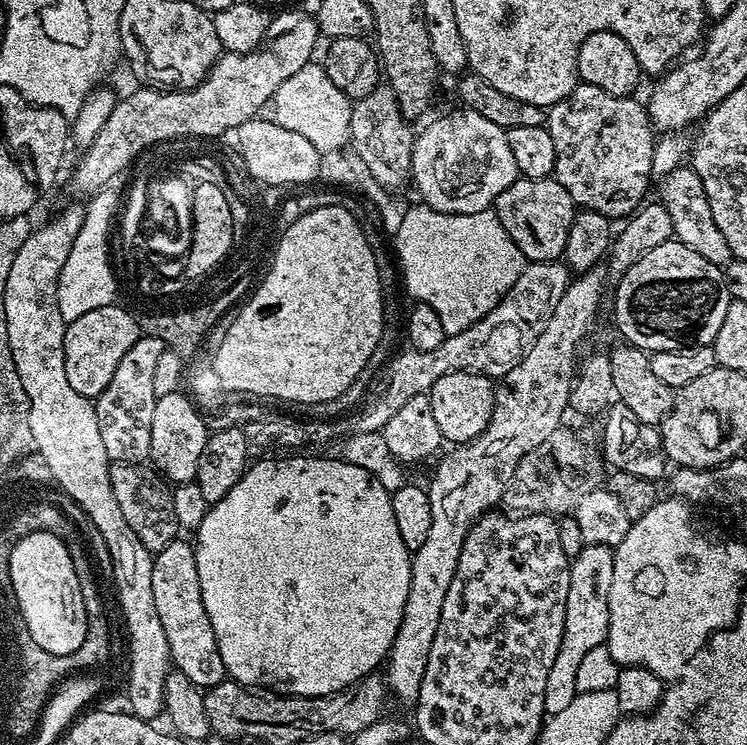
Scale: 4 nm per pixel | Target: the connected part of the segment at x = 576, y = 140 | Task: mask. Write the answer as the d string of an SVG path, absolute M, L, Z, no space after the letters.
M580 82L570 95L562 98L562 102L553 104L546 112L546 127L550 138L554 138L554 178L581 209L594 210L613 222L631 216L645 203L648 183L654 180L652 163L657 137L647 107L641 101L639 104L632 99L636 98L606 94L606 90L598 90L598 86Z

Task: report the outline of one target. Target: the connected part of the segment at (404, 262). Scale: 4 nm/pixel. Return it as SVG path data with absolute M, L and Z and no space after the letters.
M416 202L405 210L402 226L394 236L396 256L400 259L400 272L404 275L404 284L413 297L413 301L428 304L442 318L442 330L445 336L453 336L478 322L501 298L518 282L525 266L524 255L514 246L510 234L502 230L495 211L478 214L446 214L436 212L429 204Z

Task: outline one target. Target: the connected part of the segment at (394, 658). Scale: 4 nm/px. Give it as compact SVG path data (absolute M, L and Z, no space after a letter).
M597 266L569 279L566 294L562 294L558 306L554 306L554 314L550 322L546 322L546 330L538 334L526 358L522 358L522 362L518 362L518 366L514 366L510 374L499 377L494 398L494 414L486 430L482 430L482 434L478 434L478 438L474 438L469 444L448 450L452 452L445 451L435 461L436 473L432 476L432 484L427 485L430 498L430 531L426 542L422 542L422 546L418 546L418 550L411 553L410 594L406 594L406 610L402 614L400 629L386 661L386 683L395 699L397 696L400 700L414 702L418 698L422 678L426 674L426 662L430 658L430 646L434 646L434 634L438 634L438 622L442 622L442 602L446 602L446 590L450 590L450 582L454 582L454 570L458 570L458 558L462 554L466 534L481 516L493 509L490 507L503 501L504 491L514 478L514 470L518 470L518 462L522 462L522 458L526 458L526 454L530 454L534 446L542 446L542 442L546 442L546 438L550 438L550 434L554 434L554 430L561 427L563 420L560 419L568 408L572 382L578 371L576 347L583 342L584 335L591 330L592 323L600 312L600 299L604 296L604 276L606 277L605 269Z

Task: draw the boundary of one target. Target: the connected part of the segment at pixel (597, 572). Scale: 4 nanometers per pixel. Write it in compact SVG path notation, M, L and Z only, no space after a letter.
M585 544L578 555L571 557L570 594L566 594L566 626L562 646L546 677L544 711L548 716L561 713L579 692L577 675L582 658L608 639L610 626L610 585L614 583L615 551L607 544Z

